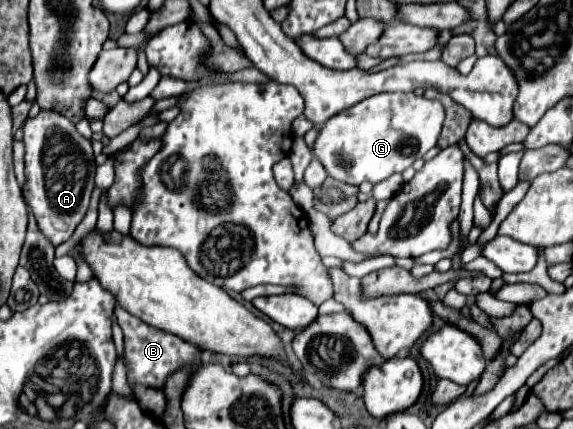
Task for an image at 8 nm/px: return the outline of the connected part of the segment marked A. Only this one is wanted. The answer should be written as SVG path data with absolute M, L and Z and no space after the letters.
M42 110L36 118L26 120L24 142L24 200L36 218L38 230L42 230L42 234L52 242L52 246L60 246L72 236L88 210L96 174L92 144L78 134L76 126L66 116L56 114L54 110Z

